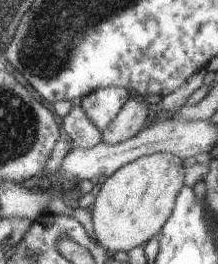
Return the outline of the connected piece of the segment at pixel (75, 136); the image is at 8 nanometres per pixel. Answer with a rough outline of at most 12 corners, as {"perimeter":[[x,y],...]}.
{"perimeter":[[73,107],[61,120],[73,147],[91,149],[103,142],[85,111]]}

